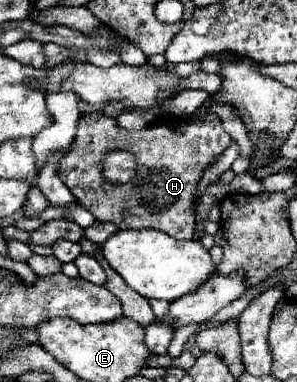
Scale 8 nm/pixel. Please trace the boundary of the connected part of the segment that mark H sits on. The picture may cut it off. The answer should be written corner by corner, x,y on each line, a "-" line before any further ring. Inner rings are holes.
88,113
82,115
78,123
78,133
74,139
74,145
66,153
66,157
60,161
60,179
70,189
74,199
88,209
98,221
110,221
118,229
158,229
174,239
188,241
194,237
196,229
196,217
194,217
194,201
196,201
196,187
198,181
210,165
218,161
218,157
224,153
224,149
230,143
230,135
224,133
220,125
220,117
216,115
202,115
196,121
190,121
186,129
174,127
172,121
156,123
138,131
126,131
116,125
114,119
102,115
102,113
-
108,151
128,151
136,155
136,175
128,183
110,183
102,177
102,159

